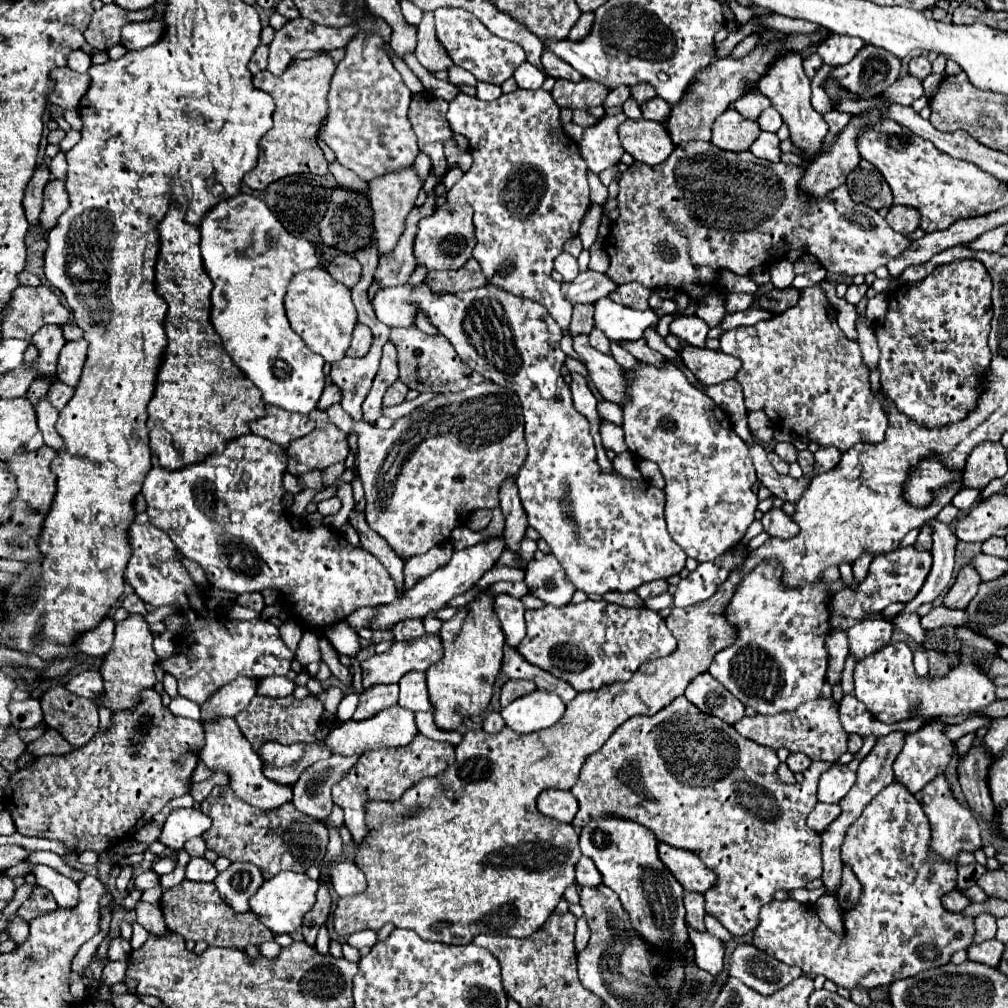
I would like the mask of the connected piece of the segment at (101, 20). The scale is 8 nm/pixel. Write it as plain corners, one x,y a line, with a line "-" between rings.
110,3
94,13
92,23
88,25
88,31
84,37
96,51
108,51
112,45
120,41
122,25
134,23
134,21
148,21
152,19
152,15
154,15
152,9
124,11
116,3

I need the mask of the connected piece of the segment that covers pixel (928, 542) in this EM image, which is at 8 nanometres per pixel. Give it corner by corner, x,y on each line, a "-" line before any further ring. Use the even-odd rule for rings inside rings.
924,525
924,527
920,529
920,535
918,535
918,539
916,539
916,547
918,547
918,549
932,549
932,527

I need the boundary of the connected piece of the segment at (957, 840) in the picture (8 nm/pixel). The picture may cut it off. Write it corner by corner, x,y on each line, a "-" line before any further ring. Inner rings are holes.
940,777
940,781
928,783
928,787
924,787
924,791
918,791
914,797
918,799
924,813
930,819
930,825
932,825
932,849
940,857
944,857
948,861
956,861
958,851
974,851
976,847
982,847
980,831
978,831
978,819
966,807
962,807
962,803
952,795
946,777

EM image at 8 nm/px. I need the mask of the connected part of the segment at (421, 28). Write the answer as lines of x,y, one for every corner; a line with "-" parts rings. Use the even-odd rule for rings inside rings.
424,13
420,25
418,25
418,47
416,47
416,59
430,71
450,69
454,61
448,57
440,41
436,39
434,31
434,13

